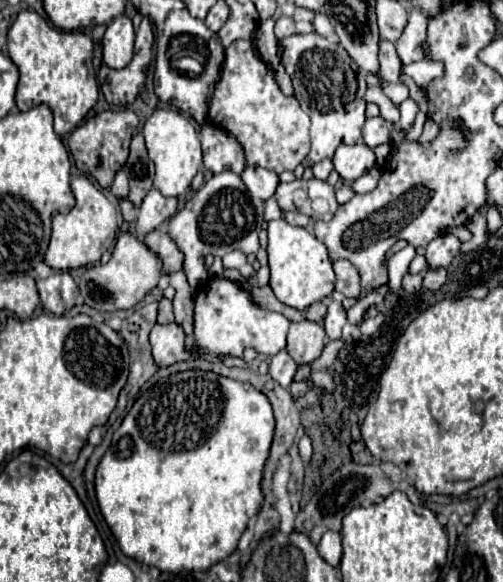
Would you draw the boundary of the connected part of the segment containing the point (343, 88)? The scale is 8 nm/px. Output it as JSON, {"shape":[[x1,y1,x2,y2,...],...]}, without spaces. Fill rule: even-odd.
{"shape":[[317,32,287,36,281,40,281,46,281,64,291,76,295,98,311,118,311,152,303,160,303,166,313,166,323,158,333,158,339,144,355,144,361,138,365,122,365,74,355,70,353,60,341,44,333,44]]}

